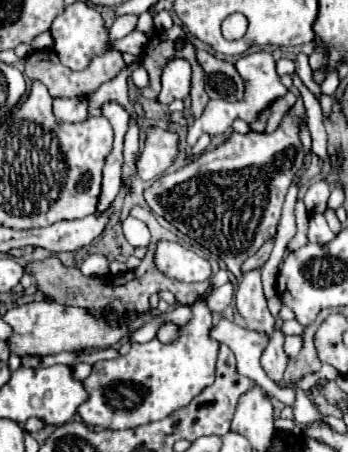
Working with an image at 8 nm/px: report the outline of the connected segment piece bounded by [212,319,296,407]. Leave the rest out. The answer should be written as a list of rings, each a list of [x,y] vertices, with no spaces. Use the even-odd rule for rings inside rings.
[[[222,319],[216,327],[212,327],[212,339],[218,343],[226,343],[234,351],[240,375],[246,375],[248,379],[258,383],[266,393],[292,407],[292,403],[296,401],[296,393],[292,389],[278,389],[276,383],[268,379],[260,367],[260,355],[268,343],[266,335]]]

